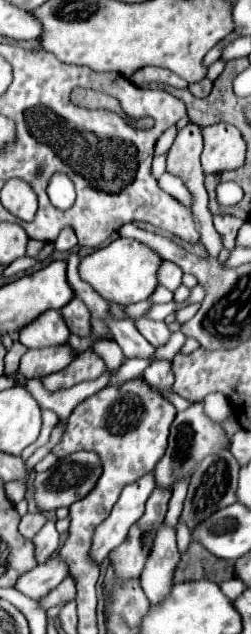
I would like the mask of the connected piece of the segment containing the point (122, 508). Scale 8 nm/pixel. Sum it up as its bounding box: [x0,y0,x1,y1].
[91,473,155,563]

